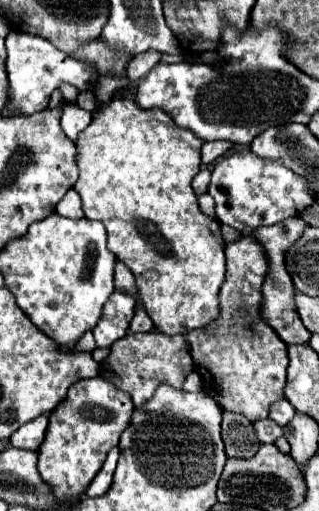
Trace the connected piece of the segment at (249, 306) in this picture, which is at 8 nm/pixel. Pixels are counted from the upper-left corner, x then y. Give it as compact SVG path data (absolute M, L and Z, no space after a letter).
M244 235L242 241L234 245L226 245L226 281L220 289L220 317L206 325L206 329L186 333L190 343L190 353L196 365L196 371L202 377L204 391L218 401L222 409L230 409L242 413L248 421L258 421L268 417L268 407L284 397L284 383L286 383L286 367L288 367L288 345L260 319L260 287L266 275L266 257L262 247L250 237Z

